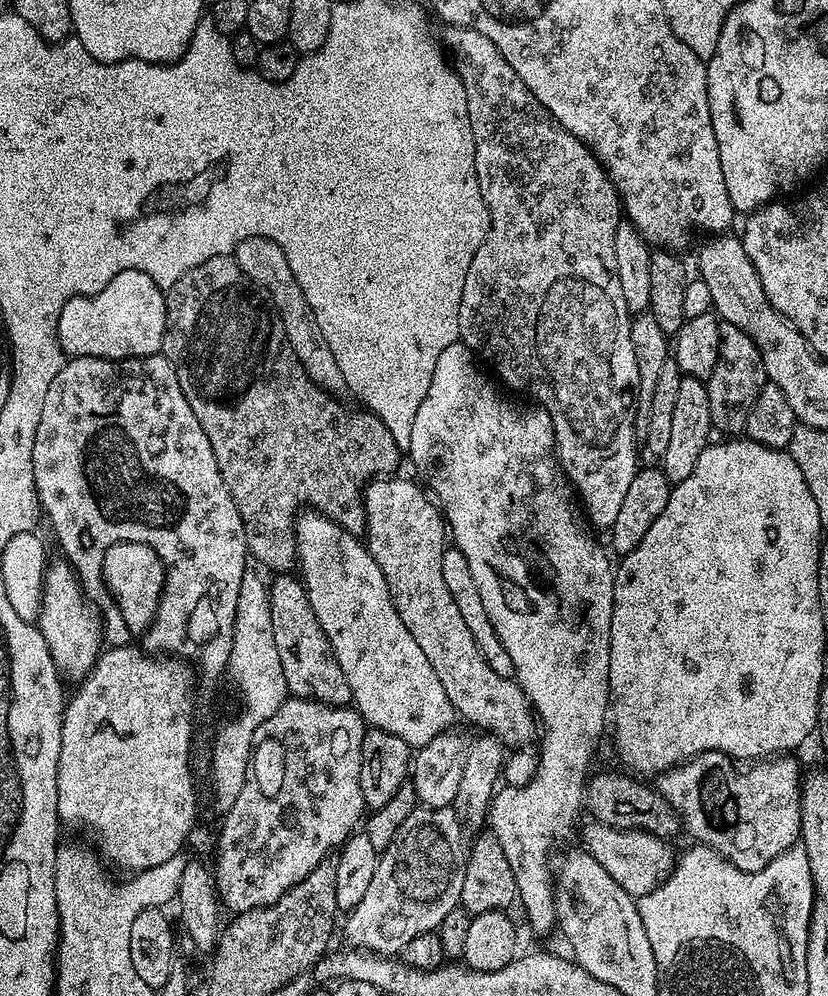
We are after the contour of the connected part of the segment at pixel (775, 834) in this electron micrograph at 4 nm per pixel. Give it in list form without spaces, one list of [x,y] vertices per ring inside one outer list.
[[[698,752],[659,773],[655,777],[654,787],[662,798],[666,798],[666,802],[670,802],[680,818],[683,831],[688,831],[693,836],[693,841],[707,844],[738,870],[757,872],[800,839],[802,767],[800,768],[799,762],[792,756],[795,755],[776,754],[771,758],[757,759],[747,766],[738,766],[737,761],[724,752]]]

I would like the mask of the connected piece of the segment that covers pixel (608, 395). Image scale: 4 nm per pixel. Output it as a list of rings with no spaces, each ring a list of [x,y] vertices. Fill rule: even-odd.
[[[448,26],[445,27],[444,40],[442,36],[442,44],[446,49],[447,55],[450,57],[451,63],[454,65],[456,73],[460,75],[462,86],[466,90],[466,108],[470,110],[470,126],[474,134],[474,150],[476,151],[476,173],[478,174],[478,186],[482,190],[482,198],[488,207],[488,213],[492,219],[492,224],[488,227],[486,238],[482,242],[482,246],[478,246],[478,254],[474,254],[474,262],[470,262],[470,274],[466,274],[466,286],[462,286],[462,306],[460,307],[460,340],[472,349],[473,353],[481,361],[489,360],[492,363],[494,371],[500,375],[499,383],[501,385],[509,384],[512,388],[517,388],[520,392],[529,392],[531,399],[540,407],[544,408],[552,419],[554,426],[554,434],[556,435],[556,458],[560,461],[560,467],[564,469],[564,475],[568,478],[568,483],[572,485],[575,495],[578,497],[579,503],[582,505],[583,511],[586,513],[587,519],[590,521],[593,529],[602,528],[608,530],[621,509],[625,495],[633,482],[638,463],[636,463],[636,444],[638,448],[638,433],[636,431],[636,394],[639,386],[638,361],[635,357],[635,346],[631,342],[630,326],[632,325],[632,316],[626,306],[626,298],[622,298],[622,285],[618,282],[618,261],[614,254],[614,232],[618,230],[618,226],[622,223],[622,205],[620,202],[620,193],[612,184],[612,179],[608,177],[604,171],[603,164],[596,157],[596,153],[579,140],[574,134],[570,134],[561,124],[553,118],[546,110],[546,106],[542,106],[542,102],[538,102],[538,98],[534,96],[532,91],[526,86],[526,82],[522,82],[522,78],[518,78],[518,74],[514,74],[514,66],[510,66],[510,62],[506,62],[506,58],[502,58],[502,54],[498,50],[498,46],[494,46],[494,42],[490,42],[490,38],[486,38],[486,34],[478,34],[478,30],[467,26]]]

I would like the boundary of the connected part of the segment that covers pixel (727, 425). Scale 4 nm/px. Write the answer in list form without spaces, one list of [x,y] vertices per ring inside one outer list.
[[[721,323],[718,362],[714,362],[714,370],[708,375],[706,383],[713,428],[725,434],[743,433],[746,418],[750,418],[750,410],[754,406],[754,398],[758,398],[766,383],[762,354],[758,354],[758,346],[754,346],[750,334],[738,330],[738,326],[733,324]]]

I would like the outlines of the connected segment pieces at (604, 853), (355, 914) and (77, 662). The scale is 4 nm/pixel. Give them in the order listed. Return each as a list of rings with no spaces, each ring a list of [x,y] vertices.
[[[589,821],[582,832],[583,847],[600,866],[634,898],[654,889],[672,871],[676,852],[663,837],[640,829],[611,828],[599,821]]]
[[[418,806],[398,826],[390,846],[379,853],[374,878],[366,886],[366,894],[362,900],[351,905],[348,921],[344,924],[344,936],[353,948],[366,952],[383,954],[403,953],[406,942],[410,938],[418,938],[418,934],[439,929],[442,918],[457,908],[462,892],[462,878],[466,876],[466,862],[470,847],[469,837],[464,837],[460,829],[461,817],[456,815],[455,807],[430,808]]]
[[[53,559],[47,565],[44,573],[44,593],[40,603],[38,627],[42,638],[46,638],[46,646],[50,650],[50,658],[54,658],[54,666],[60,671],[61,677],[65,681],[73,680],[73,682],[79,682],[91,672],[92,667],[96,664],[96,659],[100,657],[102,645],[105,643],[104,626],[101,613],[99,611],[96,613],[92,609],[95,607],[93,607],[80,587],[80,580],[76,575],[75,568],[72,567],[67,559],[55,560]]]

